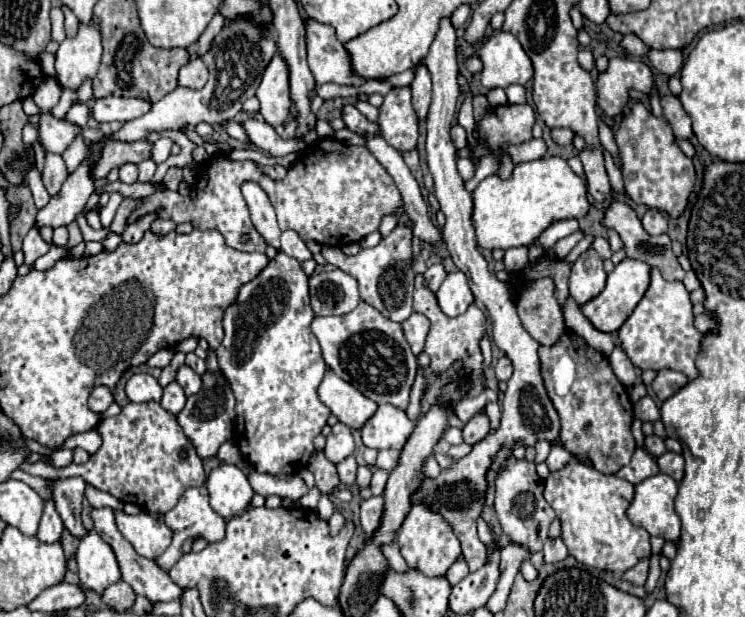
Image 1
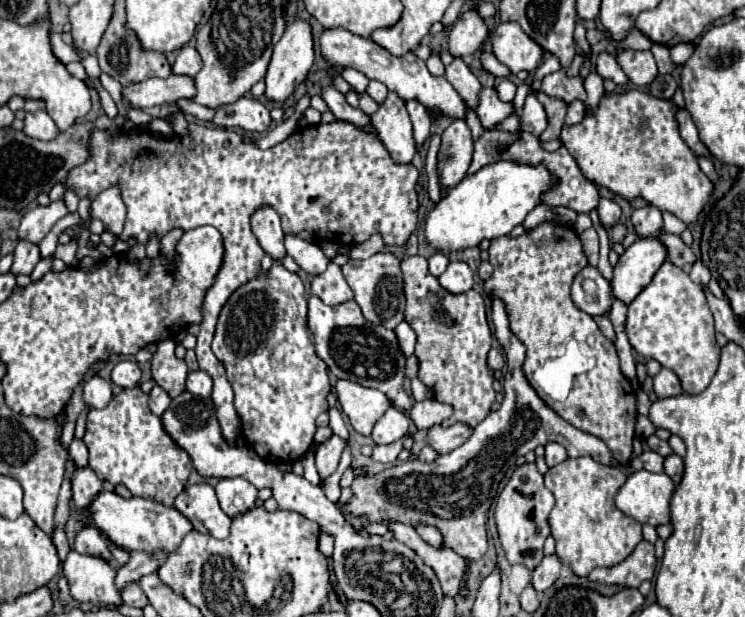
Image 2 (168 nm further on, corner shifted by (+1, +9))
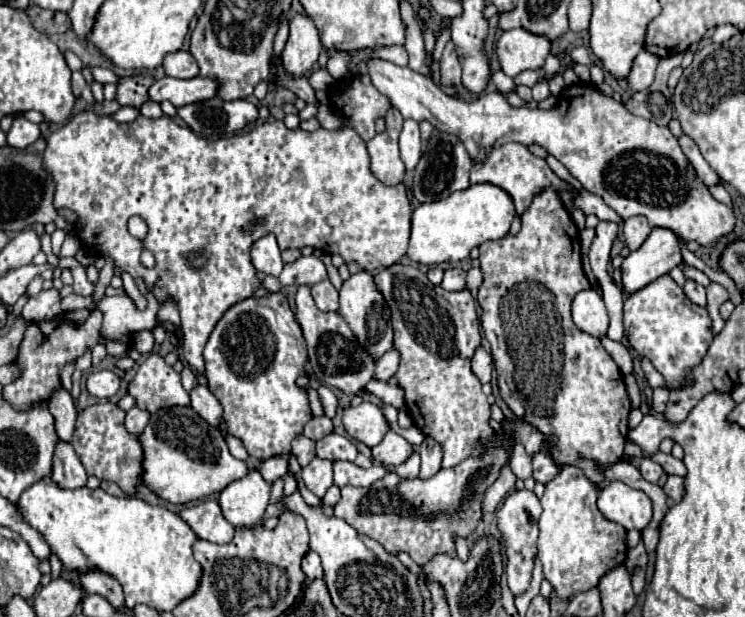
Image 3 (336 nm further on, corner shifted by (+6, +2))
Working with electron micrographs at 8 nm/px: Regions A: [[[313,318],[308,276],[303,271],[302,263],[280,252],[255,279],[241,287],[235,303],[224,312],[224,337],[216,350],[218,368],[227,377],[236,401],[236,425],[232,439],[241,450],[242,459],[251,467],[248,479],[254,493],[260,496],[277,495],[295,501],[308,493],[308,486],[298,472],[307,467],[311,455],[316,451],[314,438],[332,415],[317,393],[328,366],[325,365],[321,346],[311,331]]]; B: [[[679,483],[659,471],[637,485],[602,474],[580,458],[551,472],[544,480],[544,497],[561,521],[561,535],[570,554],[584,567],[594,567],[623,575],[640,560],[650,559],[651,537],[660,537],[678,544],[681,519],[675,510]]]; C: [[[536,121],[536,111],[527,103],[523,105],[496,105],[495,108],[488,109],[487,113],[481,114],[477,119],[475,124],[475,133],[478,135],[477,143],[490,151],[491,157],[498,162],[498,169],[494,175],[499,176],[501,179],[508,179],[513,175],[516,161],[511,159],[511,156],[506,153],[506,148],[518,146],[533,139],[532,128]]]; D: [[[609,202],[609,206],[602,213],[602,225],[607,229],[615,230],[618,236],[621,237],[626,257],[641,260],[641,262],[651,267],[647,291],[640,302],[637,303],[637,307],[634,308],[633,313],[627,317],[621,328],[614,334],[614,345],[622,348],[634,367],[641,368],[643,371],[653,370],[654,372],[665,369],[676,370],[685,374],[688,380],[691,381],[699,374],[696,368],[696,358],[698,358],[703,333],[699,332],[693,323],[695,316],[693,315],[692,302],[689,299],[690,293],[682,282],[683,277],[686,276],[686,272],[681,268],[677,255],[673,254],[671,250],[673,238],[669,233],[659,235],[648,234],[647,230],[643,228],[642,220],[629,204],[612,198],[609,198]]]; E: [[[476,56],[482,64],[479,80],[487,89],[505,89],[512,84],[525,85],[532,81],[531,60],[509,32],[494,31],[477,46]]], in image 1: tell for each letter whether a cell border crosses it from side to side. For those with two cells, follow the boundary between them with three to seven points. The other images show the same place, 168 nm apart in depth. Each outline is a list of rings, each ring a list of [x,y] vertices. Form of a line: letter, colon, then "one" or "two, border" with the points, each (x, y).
A: two, border (251, 467), (259, 472), (273, 475), (297, 474)
B: two, border (635, 485), (634, 495), (626, 510), (626, 516), (632, 523), (640, 525), (652, 536)
C: one
D: two, border (651, 267), (656, 267), (667, 280), (681, 281)
E: one

